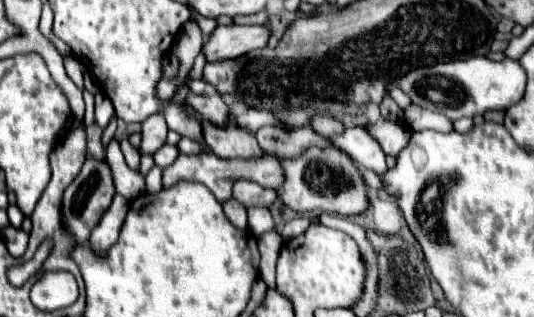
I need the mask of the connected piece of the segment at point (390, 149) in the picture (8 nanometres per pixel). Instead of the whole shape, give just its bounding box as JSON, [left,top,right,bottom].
[366,118,412,156]

